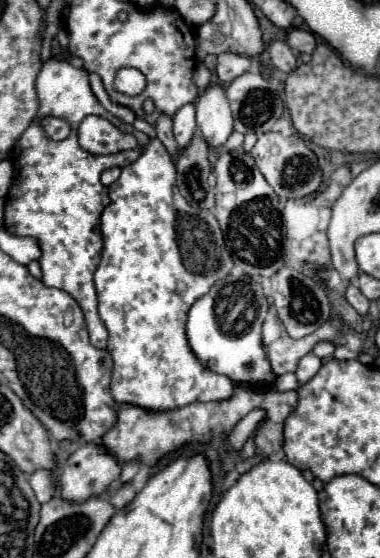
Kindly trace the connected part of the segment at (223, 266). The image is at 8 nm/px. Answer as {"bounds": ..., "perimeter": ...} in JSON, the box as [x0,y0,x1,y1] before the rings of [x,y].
{"bounds":[95,138,233,412],"perimeter":[[[159,138],[151,140],[145,148],[143,148],[143,154],[129,166],[125,166],[121,170],[121,178],[109,186],[109,204],[103,208],[101,212],[101,236],[103,236],[103,252],[101,252],[101,262],[95,270],[95,288],[97,288],[97,300],[99,300],[99,316],[101,320],[105,322],[107,330],[109,330],[109,344],[107,344],[107,350],[111,352],[113,356],[113,380],[111,380],[111,392],[113,392],[113,398],[119,402],[119,404],[133,404],[133,406],[139,406],[143,410],[153,410],[153,412],[167,412],[167,410],[175,410],[175,408],[183,408],[187,404],[193,404],[193,402],[219,402],[219,400],[227,400],[231,398],[233,394],[233,384],[227,376],[219,376],[219,374],[213,374],[211,370],[203,368],[199,364],[199,360],[195,360],[189,344],[187,344],[187,336],[185,336],[185,320],[187,320],[187,312],[191,308],[191,304],[209,292],[209,288],[225,278],[231,268],[233,268],[233,260],[229,256],[229,252],[225,250],[225,244],[223,244],[223,236],[221,236],[221,228],[215,220],[215,216],[211,212],[205,212],[205,210],[197,210],[197,208],[191,208],[185,198],[179,194],[177,186],[175,186],[175,166],[171,162],[171,156],[169,152],[165,150],[165,146],[161,144]]]}

